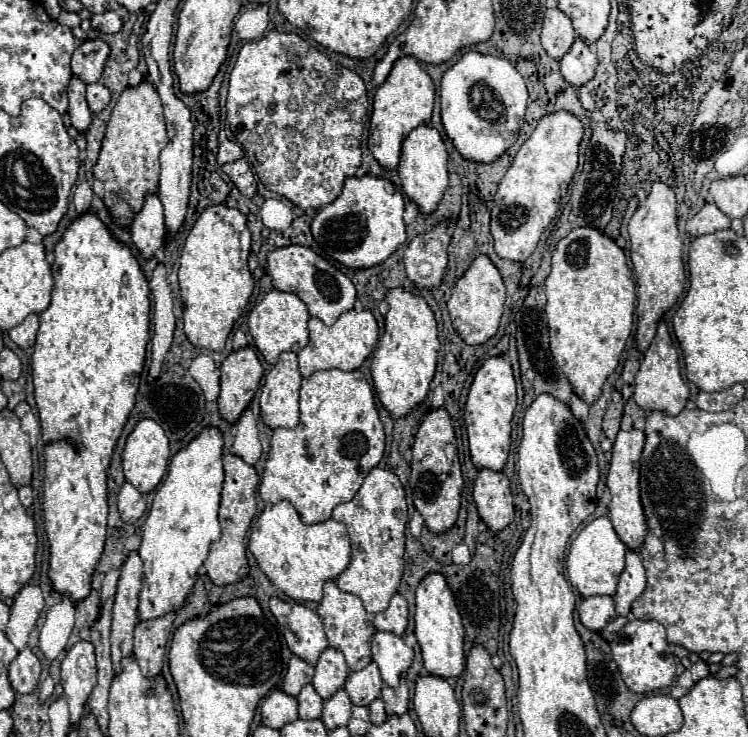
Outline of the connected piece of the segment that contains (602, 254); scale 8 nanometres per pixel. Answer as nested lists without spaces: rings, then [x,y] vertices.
[[[578,227],[558,241],[552,271],[546,277],[546,317],[550,351],[566,373],[574,393],[592,405],[608,375],[616,369],[632,329],[636,285],[626,265],[625,252],[604,233]]]

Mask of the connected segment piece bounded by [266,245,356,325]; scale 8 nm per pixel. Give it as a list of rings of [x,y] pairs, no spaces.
[[[288,245],[288,247],[280,247],[280,249],[272,251],[268,255],[266,271],[270,273],[272,285],[278,291],[296,293],[306,303],[310,315],[322,319],[326,325],[334,325],[342,313],[346,313],[354,307],[356,289],[354,289],[352,281],[342,271],[338,271],[332,263],[328,263],[324,257],[316,255],[308,247]]]

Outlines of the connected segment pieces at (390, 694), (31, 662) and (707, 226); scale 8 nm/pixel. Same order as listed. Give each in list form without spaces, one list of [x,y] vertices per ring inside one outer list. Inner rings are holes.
[[[402,679],[402,683],[400,683],[398,689],[384,687],[382,689],[382,699],[386,703],[386,713],[388,715],[404,715],[408,711],[408,703],[410,703],[406,681]]]
[[[26,647],[10,663],[10,683],[16,693],[32,693],[40,679],[40,659]]]
[[[706,203],[694,217],[686,221],[686,231],[694,237],[708,235],[720,229],[730,229],[730,219],[714,203]]]

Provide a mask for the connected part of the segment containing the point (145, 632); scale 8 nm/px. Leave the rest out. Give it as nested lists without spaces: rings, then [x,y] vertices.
[[[170,611],[164,617],[136,623],[134,657],[146,677],[154,677],[162,671],[166,641],[168,641],[168,633],[174,617],[176,617],[176,611]]]

